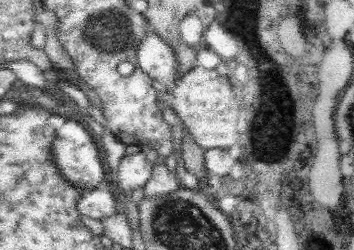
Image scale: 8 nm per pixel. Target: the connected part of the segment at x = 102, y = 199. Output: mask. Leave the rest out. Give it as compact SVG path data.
M106 186L96 189L82 189L82 195L76 204L78 213L96 218L96 220L114 215L120 206L120 198L113 196Z

